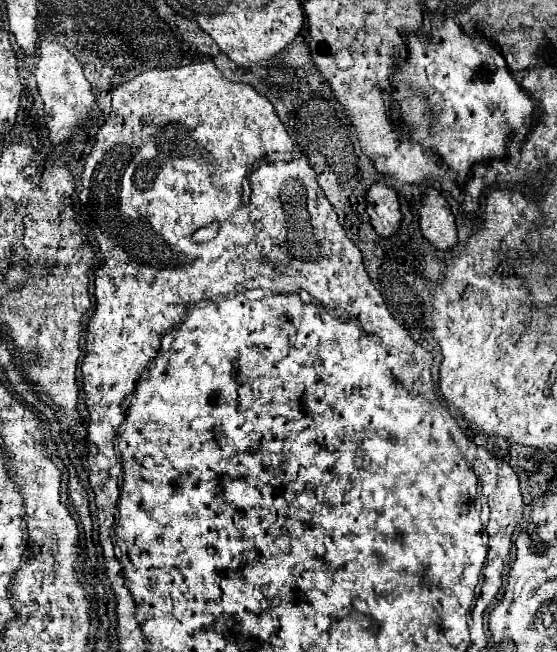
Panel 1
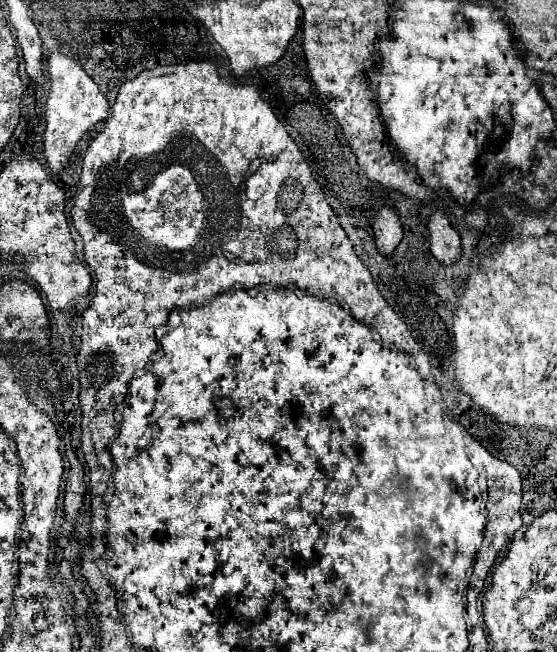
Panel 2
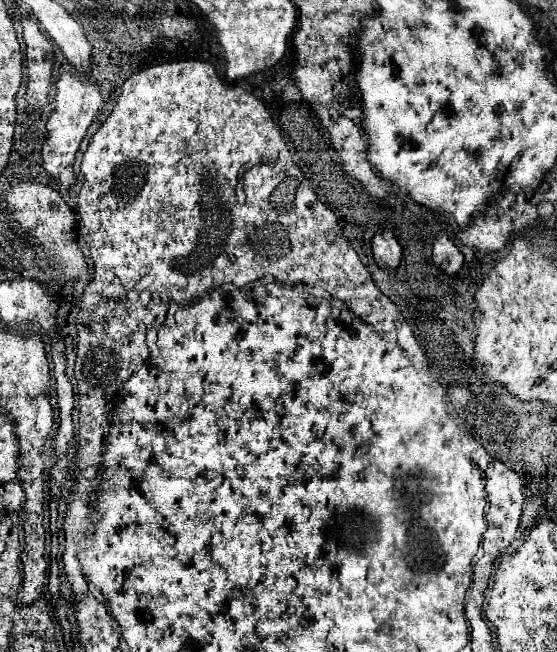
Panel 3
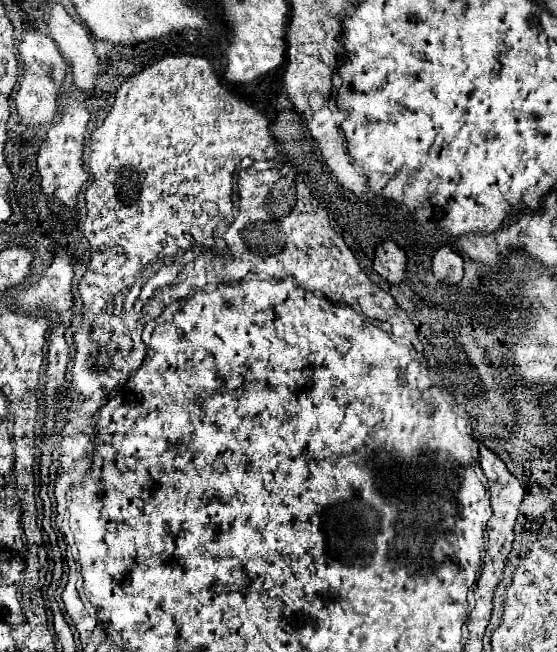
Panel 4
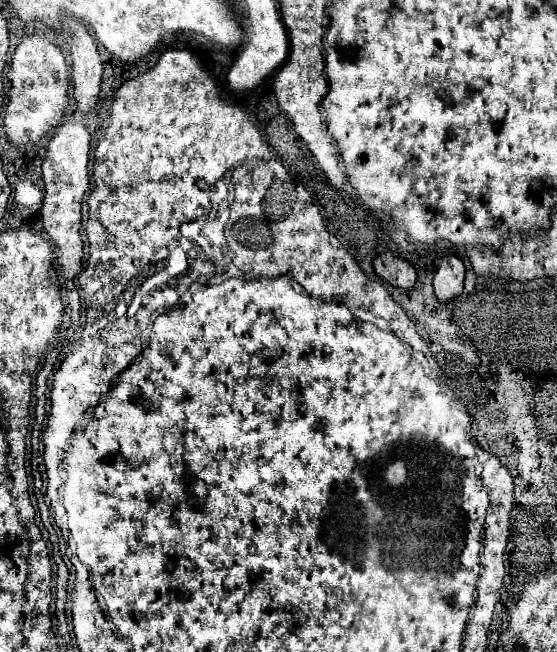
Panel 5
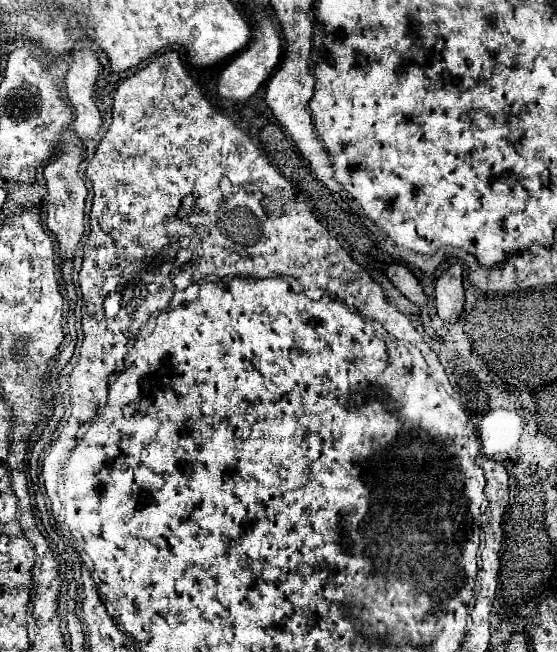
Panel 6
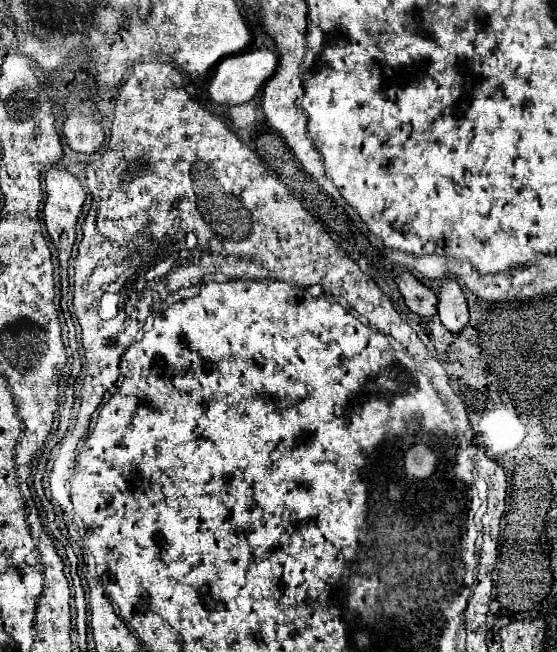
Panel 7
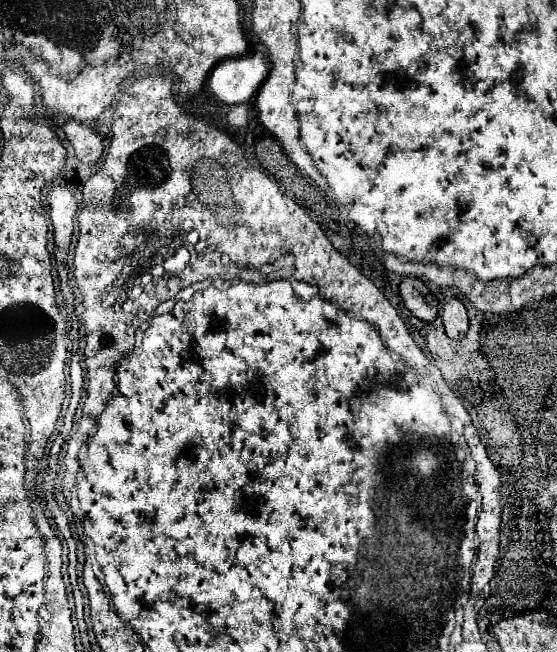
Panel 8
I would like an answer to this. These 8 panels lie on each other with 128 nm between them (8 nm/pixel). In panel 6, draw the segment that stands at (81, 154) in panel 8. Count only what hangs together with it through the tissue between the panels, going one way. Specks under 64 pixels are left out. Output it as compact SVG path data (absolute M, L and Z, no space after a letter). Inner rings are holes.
M84 50L84 52L74 54L72 66L64 80L70 104L74 106L74 114L76 114L72 128L80 142L88 142L96 138L102 130L102 118L92 96L100 68L102 64L96 58L96 54L94 52L88 54Z

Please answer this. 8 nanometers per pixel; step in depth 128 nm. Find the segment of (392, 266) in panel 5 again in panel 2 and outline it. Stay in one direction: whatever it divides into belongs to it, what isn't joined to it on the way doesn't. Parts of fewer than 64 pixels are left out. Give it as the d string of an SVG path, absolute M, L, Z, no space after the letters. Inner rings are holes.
M382 208L374 220L374 238L380 254L390 256L402 240L402 226L392 208Z

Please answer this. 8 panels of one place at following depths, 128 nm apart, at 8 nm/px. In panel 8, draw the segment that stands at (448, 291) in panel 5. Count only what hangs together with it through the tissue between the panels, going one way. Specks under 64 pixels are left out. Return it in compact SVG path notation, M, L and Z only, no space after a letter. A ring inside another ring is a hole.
M456 298L448 300L442 310L442 322L444 322L444 330L448 338L452 340L464 338L468 332L468 314L466 314L464 304Z

